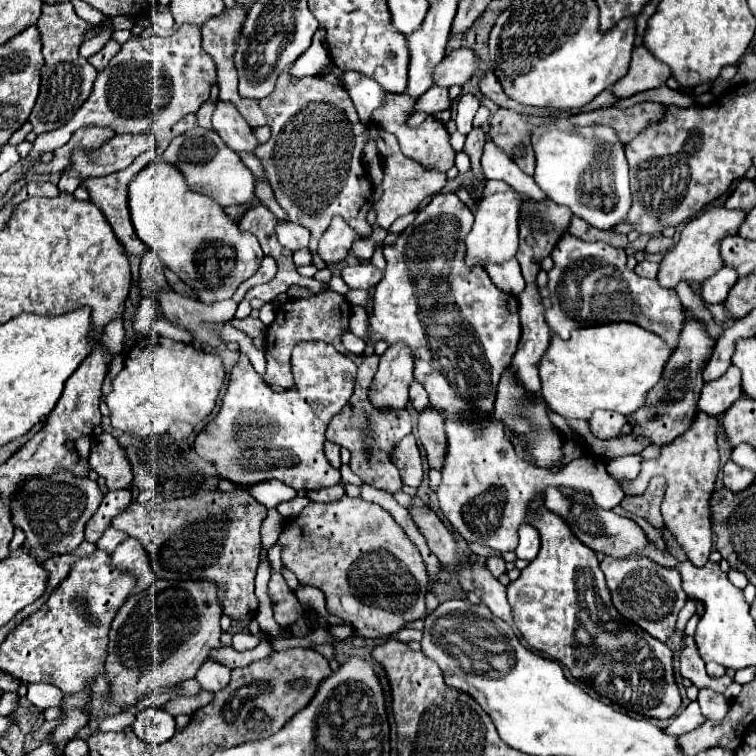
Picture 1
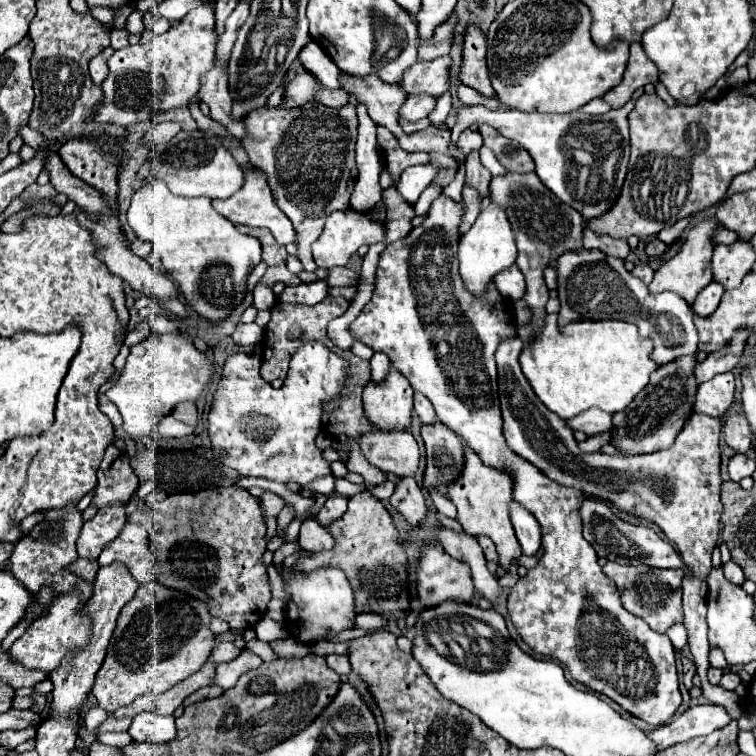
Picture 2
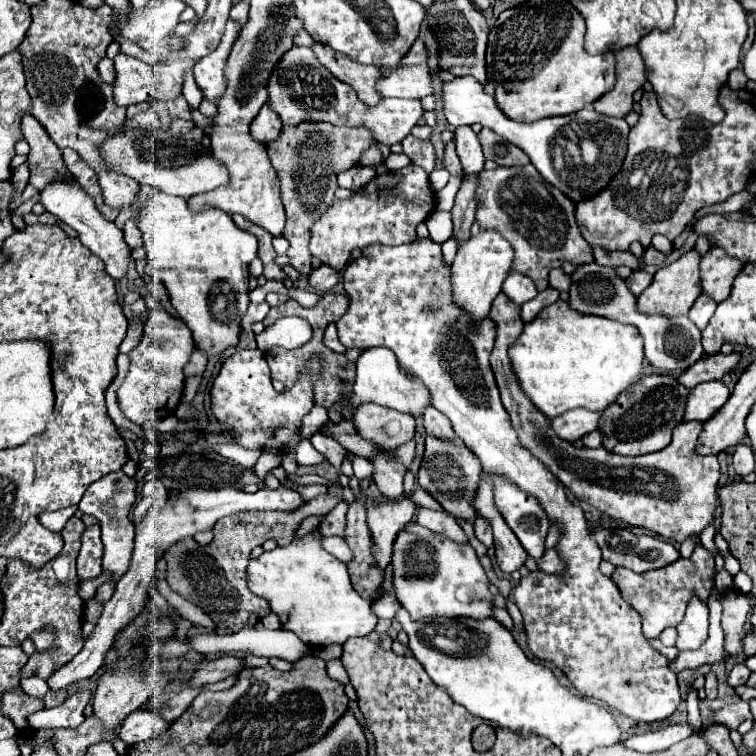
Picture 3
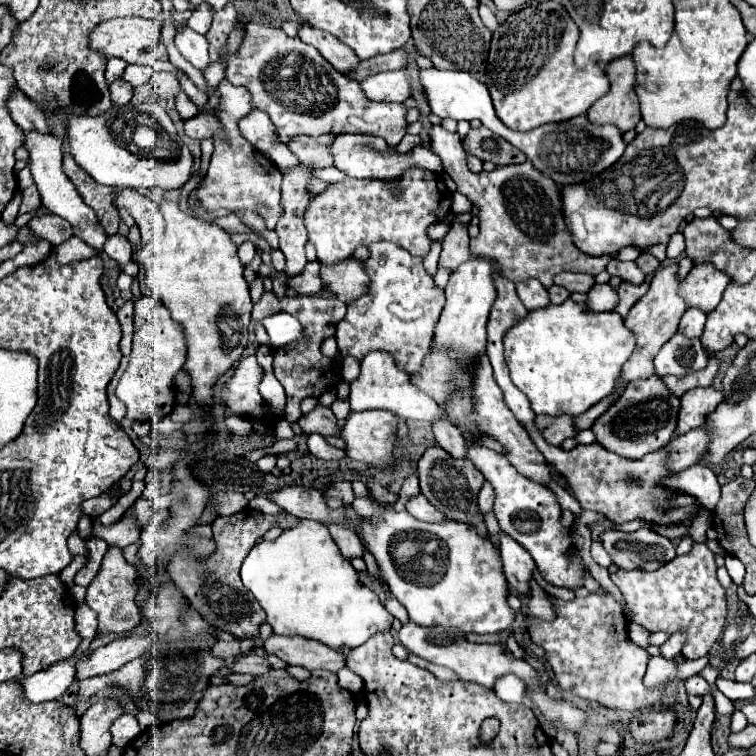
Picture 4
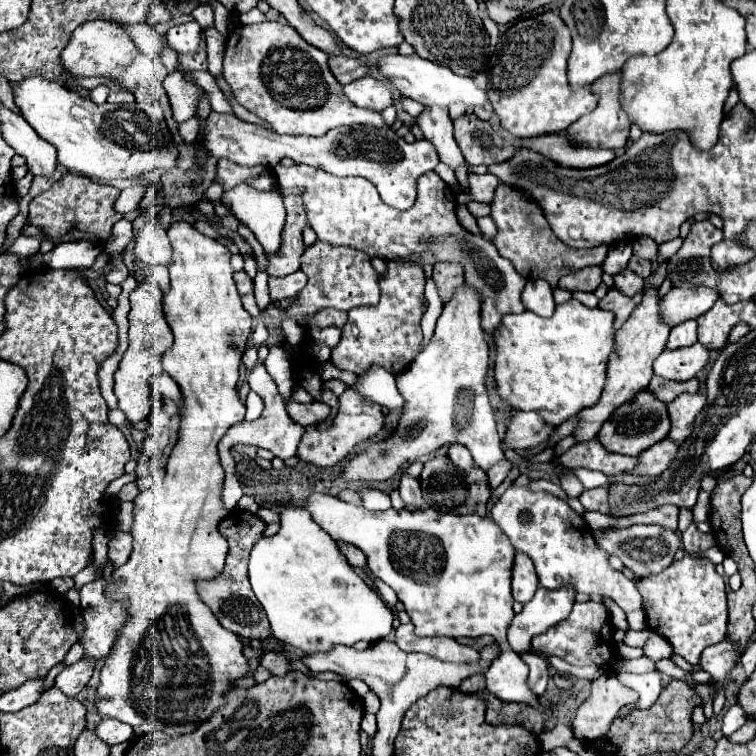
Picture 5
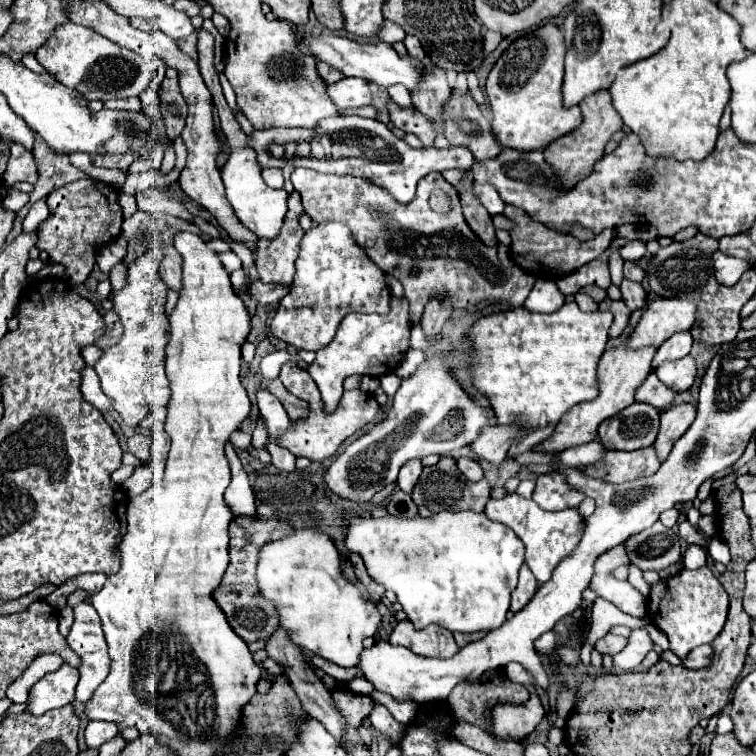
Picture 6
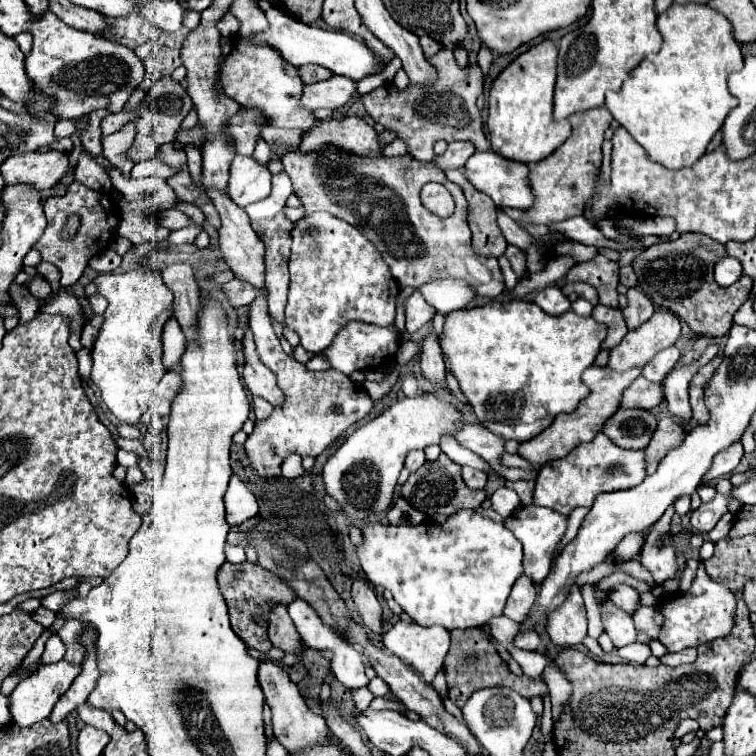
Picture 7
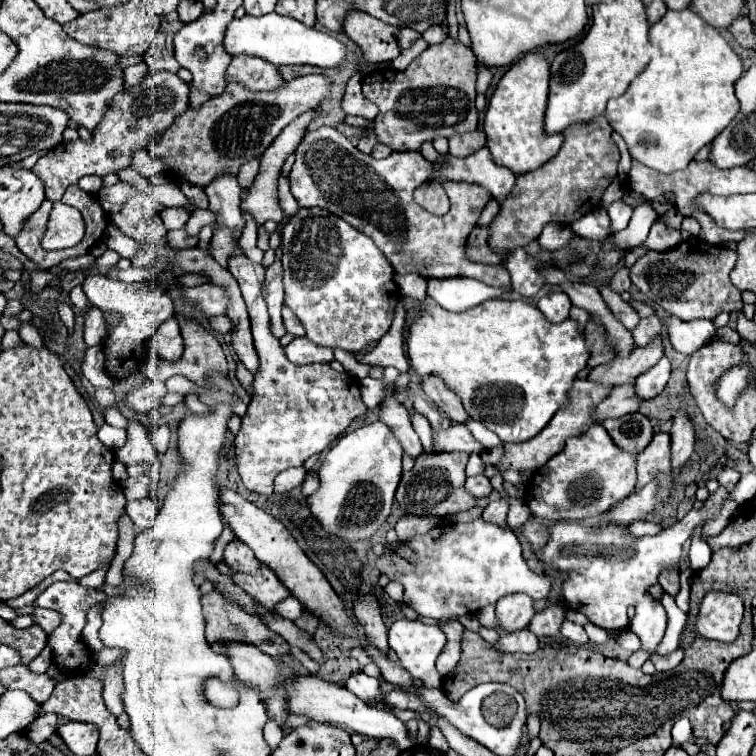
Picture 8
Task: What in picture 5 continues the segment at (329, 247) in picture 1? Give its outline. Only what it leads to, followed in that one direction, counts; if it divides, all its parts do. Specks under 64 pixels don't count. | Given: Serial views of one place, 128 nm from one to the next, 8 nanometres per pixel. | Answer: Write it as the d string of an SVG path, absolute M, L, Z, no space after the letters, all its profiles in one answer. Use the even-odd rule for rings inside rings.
M296 164L290 168L274 168L280 188L302 188L308 224L318 234L318 240L334 246L356 248L370 258L382 260L412 260L420 266L436 262L458 262L464 266L464 282L480 290L482 298L482 328L494 336L504 314L524 312L520 294L526 278L522 278L510 260L496 252L496 246L480 236L470 234L456 220L456 198L450 186L436 174L426 172L418 180L416 204L400 212L384 204L376 188L364 178L336 178L312 166Z

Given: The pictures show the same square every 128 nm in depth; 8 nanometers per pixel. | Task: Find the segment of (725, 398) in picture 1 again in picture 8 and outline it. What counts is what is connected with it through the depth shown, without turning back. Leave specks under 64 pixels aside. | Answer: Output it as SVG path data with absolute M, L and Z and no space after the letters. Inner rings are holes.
M656 434L652 438L646 450L636 456L636 470L638 470L638 484L634 492L644 488L644 484L656 480L658 472L670 472L670 436L668 434Z

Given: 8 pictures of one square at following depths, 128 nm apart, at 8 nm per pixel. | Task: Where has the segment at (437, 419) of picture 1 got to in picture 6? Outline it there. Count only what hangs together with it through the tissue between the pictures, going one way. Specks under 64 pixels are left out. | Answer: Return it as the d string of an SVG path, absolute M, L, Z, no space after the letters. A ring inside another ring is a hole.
M442 456L438 464L426 466L422 470L420 480L416 482L412 490L412 500L416 506L426 506L430 512L458 512L458 510L472 510L472 512L484 512L484 506L490 498L490 484L486 480L480 482L468 482L462 472L456 466L456 460L452 456Z

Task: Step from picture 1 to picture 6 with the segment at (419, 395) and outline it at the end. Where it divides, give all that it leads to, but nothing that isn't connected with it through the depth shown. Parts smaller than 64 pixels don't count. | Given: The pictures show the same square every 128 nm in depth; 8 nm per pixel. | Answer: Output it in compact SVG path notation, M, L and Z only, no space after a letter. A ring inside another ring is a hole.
M460 458L460 460L458 460L458 468L460 468L460 472L462 472L468 480L472 480L472 482L478 482L478 480L484 478L484 472L482 472L480 464L474 462L474 460L470 460L470 458Z

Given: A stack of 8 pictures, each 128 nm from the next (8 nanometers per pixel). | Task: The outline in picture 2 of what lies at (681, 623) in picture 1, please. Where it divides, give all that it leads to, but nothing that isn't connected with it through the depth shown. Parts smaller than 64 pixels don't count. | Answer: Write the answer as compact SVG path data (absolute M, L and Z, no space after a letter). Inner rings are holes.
M674 624L674 626L670 626L668 632L666 632L666 636L670 638L670 642L672 642L672 646L674 646L676 650L682 650L682 648L686 646L686 628L684 628L684 624Z

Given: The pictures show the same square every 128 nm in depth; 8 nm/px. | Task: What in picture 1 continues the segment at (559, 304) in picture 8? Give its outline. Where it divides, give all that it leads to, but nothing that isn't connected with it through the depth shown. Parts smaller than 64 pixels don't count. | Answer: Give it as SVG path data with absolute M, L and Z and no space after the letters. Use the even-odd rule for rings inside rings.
M516 258L504 264L488 264L486 272L502 292L518 296L524 290L524 278L520 274L520 264Z

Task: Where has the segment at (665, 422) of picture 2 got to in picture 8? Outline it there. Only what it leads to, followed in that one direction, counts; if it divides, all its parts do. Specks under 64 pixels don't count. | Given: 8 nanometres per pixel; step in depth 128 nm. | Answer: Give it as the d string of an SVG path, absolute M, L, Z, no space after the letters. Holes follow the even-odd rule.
M640 412L622 416L616 420L604 420L602 424L608 430L610 438L614 440L614 444L632 456L642 452L654 436L650 420Z

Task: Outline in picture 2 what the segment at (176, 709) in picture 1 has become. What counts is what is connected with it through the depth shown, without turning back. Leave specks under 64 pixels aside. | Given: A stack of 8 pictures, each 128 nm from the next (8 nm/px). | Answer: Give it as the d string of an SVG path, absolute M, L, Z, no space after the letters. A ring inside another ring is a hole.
M206 686L198 689L196 692L188 696L183 702L183 706L189 706L196 702L202 701L208 698L214 698L214 696L220 696L224 690L220 686Z

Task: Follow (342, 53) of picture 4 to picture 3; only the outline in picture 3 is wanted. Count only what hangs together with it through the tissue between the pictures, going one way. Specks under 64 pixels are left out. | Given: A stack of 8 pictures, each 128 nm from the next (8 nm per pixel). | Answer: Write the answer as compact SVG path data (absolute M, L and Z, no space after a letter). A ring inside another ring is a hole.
M314 42L312 44L312 50L316 52L318 60L342 82L350 84L358 98L364 102L364 104L378 104L380 94L376 92L376 82L380 78L380 70L378 68L372 68L372 66L364 66L364 64L356 64L352 60L348 60L348 56L344 56L342 52L336 52L332 48L328 48L326 44L320 44L320 42Z

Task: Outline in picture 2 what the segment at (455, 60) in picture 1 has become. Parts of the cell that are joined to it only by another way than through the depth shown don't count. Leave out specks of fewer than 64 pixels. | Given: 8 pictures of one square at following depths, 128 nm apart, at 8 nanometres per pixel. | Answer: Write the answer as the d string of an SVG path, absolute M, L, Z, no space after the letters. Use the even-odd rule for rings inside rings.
M440 56L430 62L416 62L412 64L412 68L408 68L404 80L400 80L400 86L406 90L406 94L440 96L450 86L448 66L450 66L448 56Z

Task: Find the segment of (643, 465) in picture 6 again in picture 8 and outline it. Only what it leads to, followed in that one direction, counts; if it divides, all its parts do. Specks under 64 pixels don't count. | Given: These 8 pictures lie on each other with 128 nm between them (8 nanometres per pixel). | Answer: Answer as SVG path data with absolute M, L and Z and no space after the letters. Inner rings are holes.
M602 424L590 426L584 434L566 440L560 454L550 458L538 468L526 482L526 504L532 516L558 522L558 520L586 520L600 516L630 496L636 486L636 462L634 456L622 452L608 436Z

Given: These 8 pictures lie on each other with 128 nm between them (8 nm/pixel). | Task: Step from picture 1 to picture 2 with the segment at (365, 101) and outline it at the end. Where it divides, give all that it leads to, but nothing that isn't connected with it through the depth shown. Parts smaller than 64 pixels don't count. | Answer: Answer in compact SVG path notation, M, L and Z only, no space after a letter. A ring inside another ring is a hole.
M358 104L358 142L356 142L356 162L358 162L358 182L354 186L350 206L354 210L366 212L382 200L380 178L380 158L376 152L376 124L368 116L364 104Z

